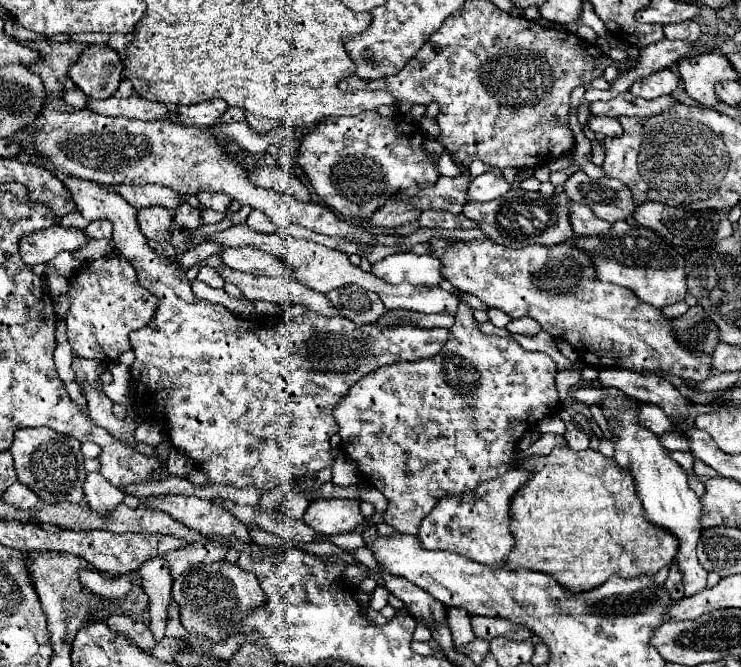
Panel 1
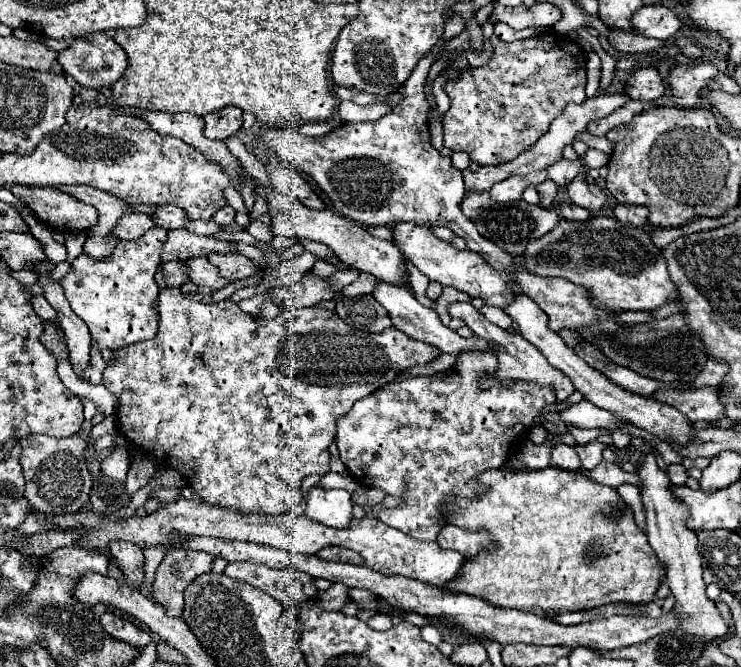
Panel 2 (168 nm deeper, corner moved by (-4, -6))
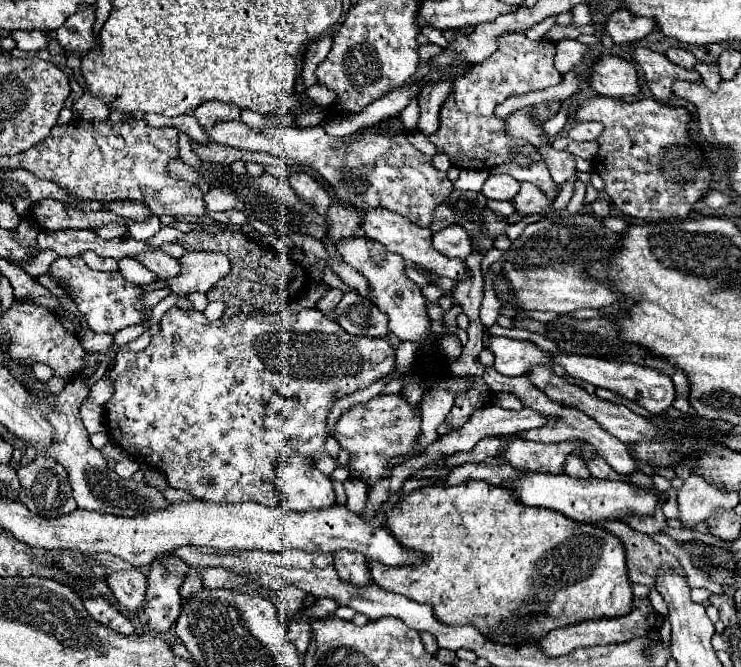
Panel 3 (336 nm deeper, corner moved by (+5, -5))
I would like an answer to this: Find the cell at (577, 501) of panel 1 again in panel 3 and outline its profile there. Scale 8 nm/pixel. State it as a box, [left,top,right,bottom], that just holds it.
[368,480,634,646]

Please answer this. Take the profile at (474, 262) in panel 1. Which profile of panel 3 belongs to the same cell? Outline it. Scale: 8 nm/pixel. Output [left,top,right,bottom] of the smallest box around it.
[362,208,466,282]

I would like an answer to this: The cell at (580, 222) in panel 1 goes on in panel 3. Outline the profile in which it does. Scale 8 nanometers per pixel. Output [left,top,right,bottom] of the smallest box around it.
[512,182,552,214]

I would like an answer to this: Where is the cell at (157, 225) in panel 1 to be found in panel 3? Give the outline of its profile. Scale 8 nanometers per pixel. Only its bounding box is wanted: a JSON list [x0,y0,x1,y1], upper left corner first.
[96,224,126,238]

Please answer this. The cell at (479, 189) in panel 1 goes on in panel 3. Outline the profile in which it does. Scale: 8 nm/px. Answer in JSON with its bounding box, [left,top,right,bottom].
[482,174,520,200]

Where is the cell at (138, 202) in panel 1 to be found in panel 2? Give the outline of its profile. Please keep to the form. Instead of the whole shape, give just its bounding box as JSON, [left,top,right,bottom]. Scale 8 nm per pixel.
[57,185,131,235]

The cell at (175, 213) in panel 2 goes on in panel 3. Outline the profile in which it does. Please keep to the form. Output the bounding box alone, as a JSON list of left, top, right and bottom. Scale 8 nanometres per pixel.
[104,200,150,222]

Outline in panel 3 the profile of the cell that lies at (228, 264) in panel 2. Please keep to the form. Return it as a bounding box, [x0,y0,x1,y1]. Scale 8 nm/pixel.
[166,252,230,296]

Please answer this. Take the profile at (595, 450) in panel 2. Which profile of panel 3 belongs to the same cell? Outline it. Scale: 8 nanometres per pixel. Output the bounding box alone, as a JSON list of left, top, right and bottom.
[586,456,628,482]

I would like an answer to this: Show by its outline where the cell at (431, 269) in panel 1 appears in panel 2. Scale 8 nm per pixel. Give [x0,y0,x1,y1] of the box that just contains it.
[343,273,379,297]

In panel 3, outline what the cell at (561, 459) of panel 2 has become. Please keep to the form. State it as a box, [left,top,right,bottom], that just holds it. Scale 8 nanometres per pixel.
[564,454,590,478]

